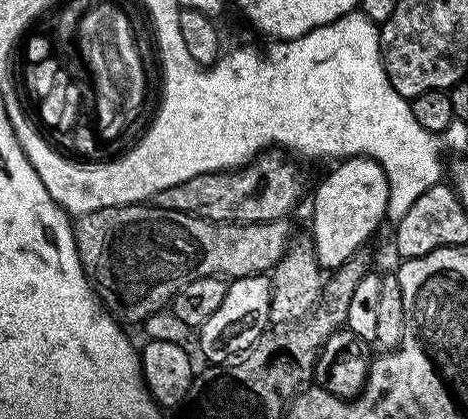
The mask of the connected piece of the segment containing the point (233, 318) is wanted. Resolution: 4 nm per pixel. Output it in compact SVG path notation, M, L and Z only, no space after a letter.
M254 274L244 278L236 278L227 282L227 291L225 300L221 300L217 312L205 320L203 326L198 327L197 338L199 334L199 350L207 357L206 361L211 364L223 364L232 356L242 355L244 352L254 346L255 341L268 329L271 322L271 279L267 274Z

